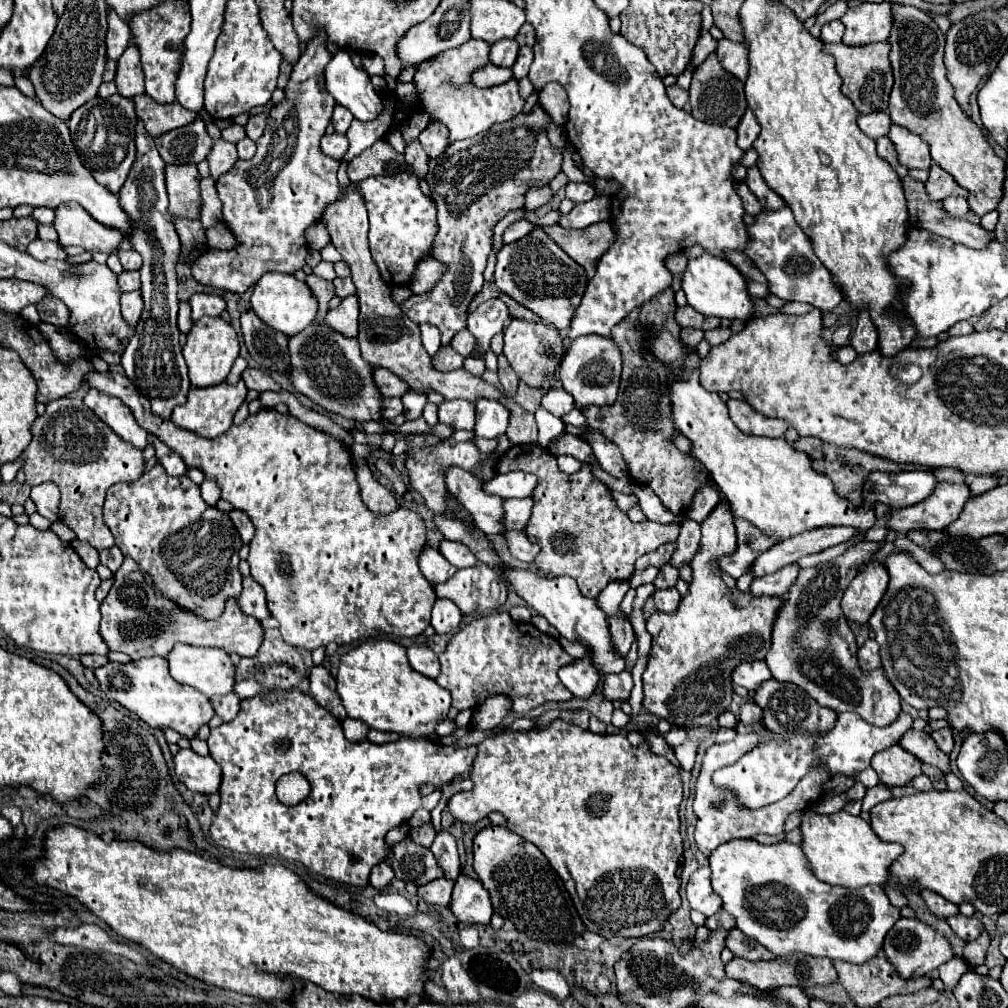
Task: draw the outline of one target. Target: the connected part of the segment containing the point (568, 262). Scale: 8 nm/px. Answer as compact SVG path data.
M536 226L524 238L500 248L494 284L500 292L506 292L518 304L538 314L542 322L554 326L556 330L564 330L570 328L572 316L580 306L582 294L588 286L588 274L544 232L542 226Z

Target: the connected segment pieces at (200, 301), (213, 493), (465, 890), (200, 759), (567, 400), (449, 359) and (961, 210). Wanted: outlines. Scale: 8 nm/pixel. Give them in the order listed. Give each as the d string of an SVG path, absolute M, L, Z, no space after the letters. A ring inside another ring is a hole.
M194 294L190 298L190 306L192 306L192 320L196 322L202 316L220 316L226 310L226 300L218 294Z
M202 482L200 492L202 492L202 500L210 506L216 506L216 502L220 500L220 490L214 486L214 482Z
M460 874L450 902L452 914L464 924L490 924L492 906L490 896L482 888L482 884L470 876Z
M180 750L174 756L174 772L178 782L200 794L214 794L220 788L220 766L210 756Z
M558 384L552 390L548 390L542 396L542 408L546 408L550 414L554 414L556 418L566 416L572 408L574 408L574 400L570 398L570 394Z
M451 346L441 347L432 358L434 368L440 372L458 370L458 368L462 368L463 361L464 357L454 351Z
M950 196L950 198L946 198L942 202L942 206L952 218L964 218L968 214L968 210L970 210L966 198L962 198L962 196Z

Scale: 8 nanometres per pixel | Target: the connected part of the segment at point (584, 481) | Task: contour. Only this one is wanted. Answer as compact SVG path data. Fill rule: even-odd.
M518 444L500 456L496 472L504 474L518 470L532 472L538 478L532 492L532 516L524 528L524 534L540 546L540 552L534 558L536 568L544 576L572 576L584 596L598 596L612 580L628 580L634 572L634 562L642 554L652 552L666 542L676 542L680 534L678 524L648 522L634 524L632 528L632 520L618 510L610 488L594 476L588 462L584 462L578 472L564 474L546 448L538 444Z

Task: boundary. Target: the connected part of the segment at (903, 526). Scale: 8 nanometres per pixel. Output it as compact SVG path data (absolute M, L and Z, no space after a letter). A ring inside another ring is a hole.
M938 482L938 490L934 490L934 494L926 498L926 502L908 506L906 510L894 510L888 526L890 530L898 530L900 534L916 528L946 528L960 516L968 500L970 488L966 484Z

